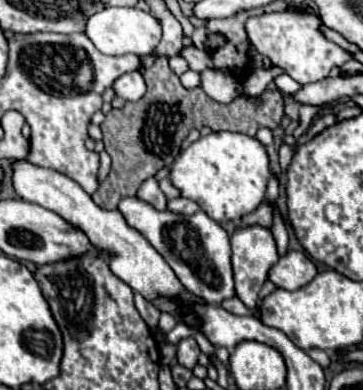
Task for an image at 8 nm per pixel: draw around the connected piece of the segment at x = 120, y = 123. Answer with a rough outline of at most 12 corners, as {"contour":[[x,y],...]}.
{"contour":[[166,57],[146,95],[100,125],[110,175],[102,209],[170,167],[192,129],[276,129],[284,97],[266,89],[222,105],[182,87]]}

